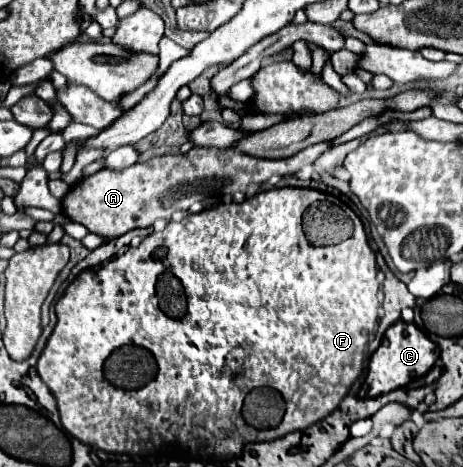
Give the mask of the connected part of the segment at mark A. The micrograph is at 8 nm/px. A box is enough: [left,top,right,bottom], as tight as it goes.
[61,143,329,241]

